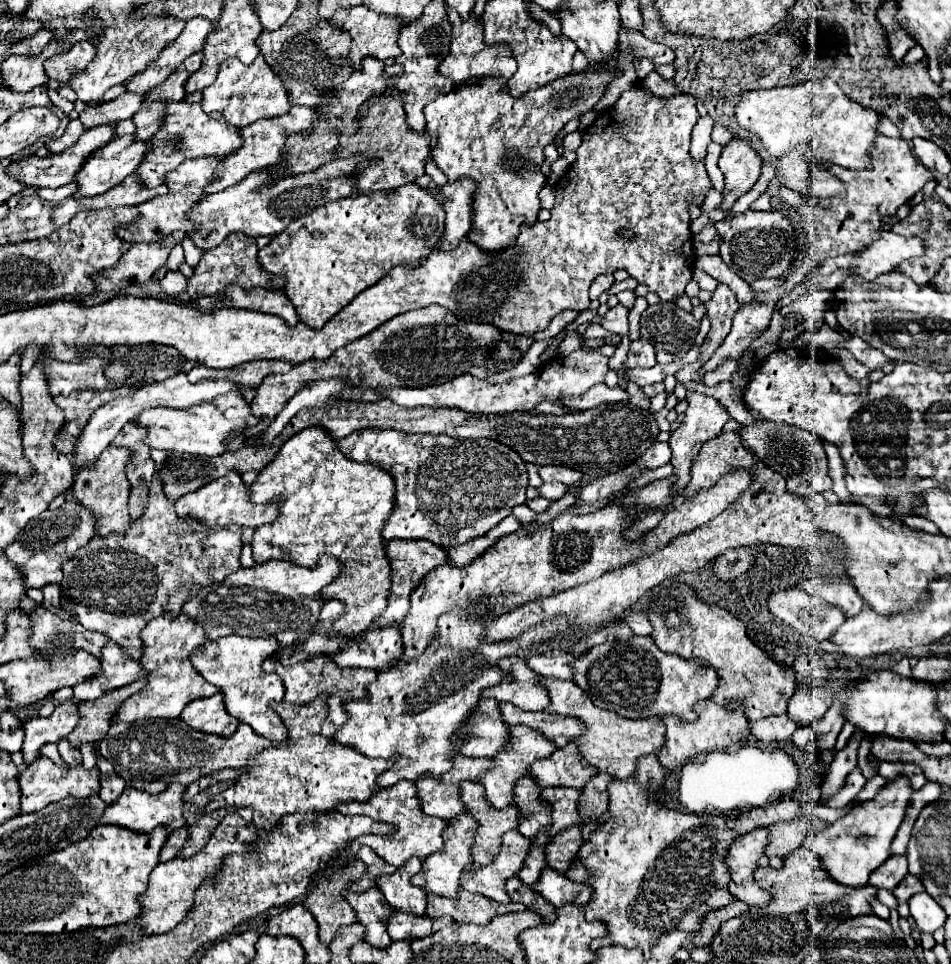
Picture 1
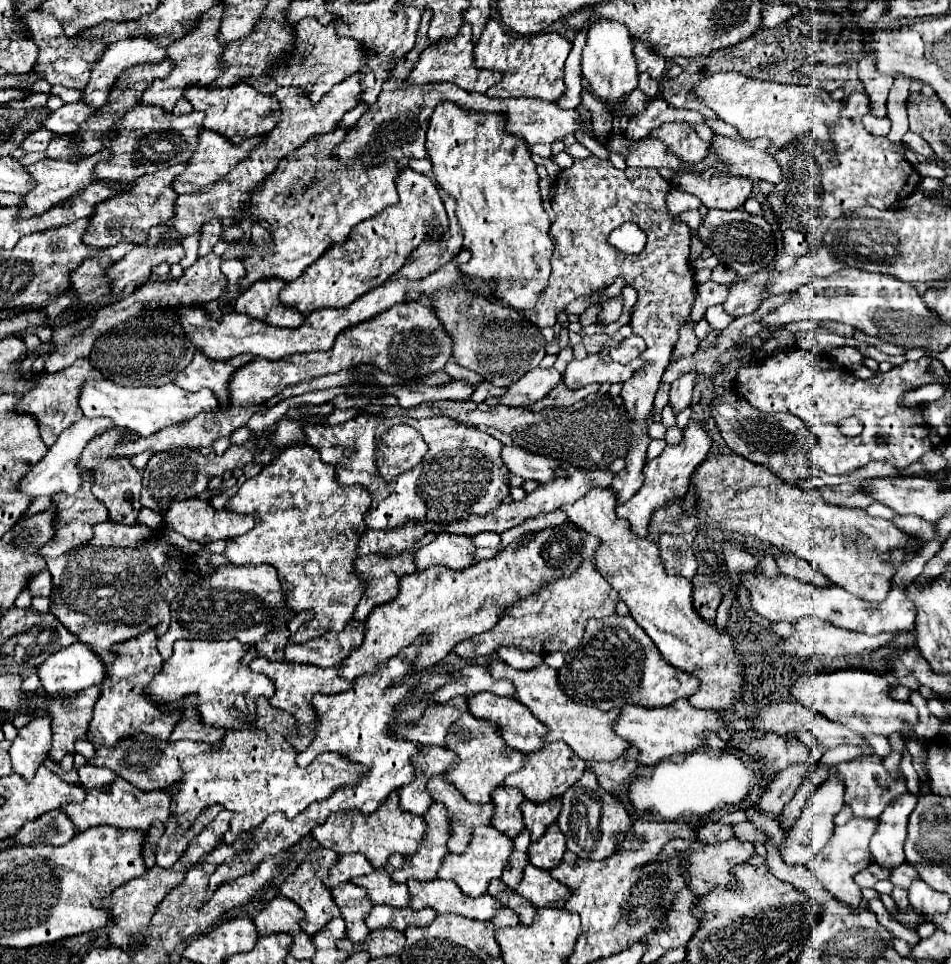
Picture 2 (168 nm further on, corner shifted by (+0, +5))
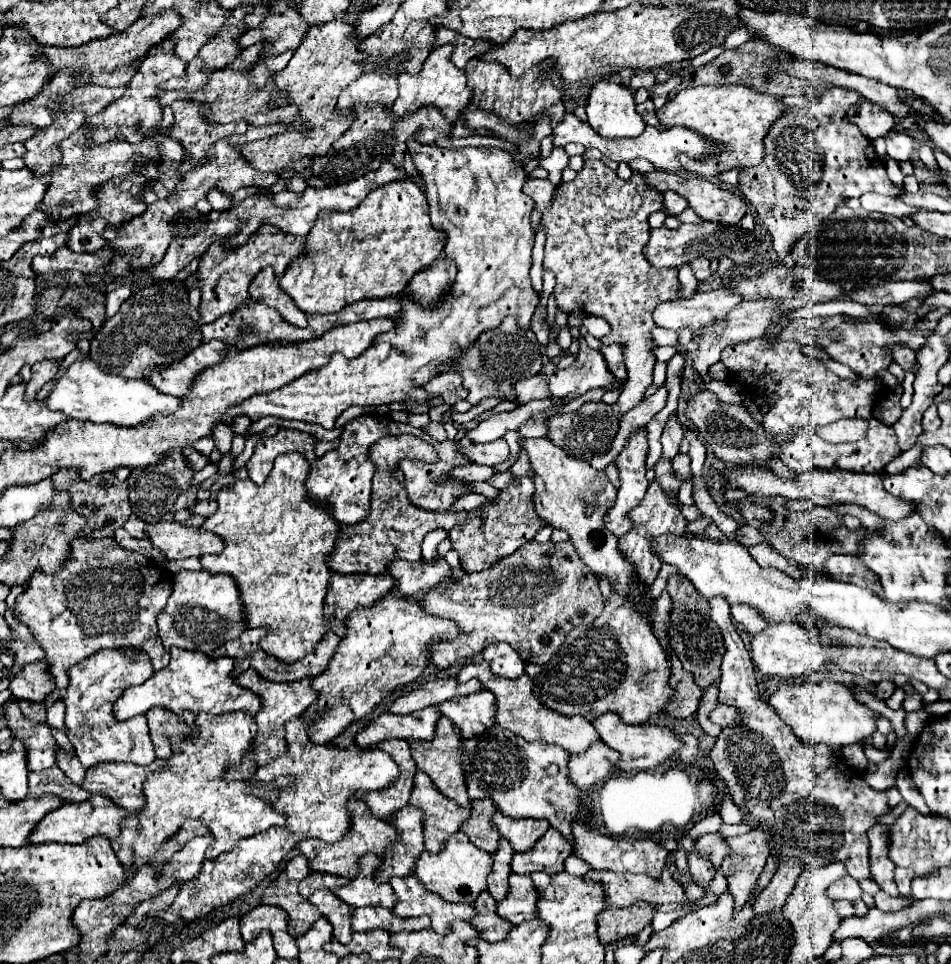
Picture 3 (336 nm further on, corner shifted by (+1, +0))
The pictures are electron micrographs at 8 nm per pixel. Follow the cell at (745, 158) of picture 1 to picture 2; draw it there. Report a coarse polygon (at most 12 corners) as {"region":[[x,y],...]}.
{"region":[[707,171],[703,181],[687,175],[671,185],[701,199],[707,209],[739,209],[751,181]]}

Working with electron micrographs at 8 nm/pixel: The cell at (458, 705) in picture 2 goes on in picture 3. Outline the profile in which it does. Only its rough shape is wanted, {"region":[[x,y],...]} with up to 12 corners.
{"region":[[436,706],[386,712],[354,736],[358,748],[390,738],[432,740]]}

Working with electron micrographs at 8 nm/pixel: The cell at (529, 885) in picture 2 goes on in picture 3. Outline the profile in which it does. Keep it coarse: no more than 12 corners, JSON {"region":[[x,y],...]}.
{"region":[[512,874],[496,912],[512,926],[536,918],[538,892],[530,876]]}

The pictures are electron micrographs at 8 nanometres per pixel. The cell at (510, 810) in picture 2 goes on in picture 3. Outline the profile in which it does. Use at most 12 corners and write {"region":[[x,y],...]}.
{"region":[[492,800],[472,802],[464,832],[484,852],[496,852],[498,830],[490,824]]}

